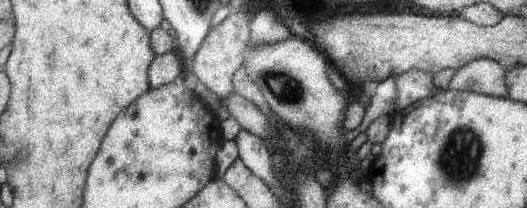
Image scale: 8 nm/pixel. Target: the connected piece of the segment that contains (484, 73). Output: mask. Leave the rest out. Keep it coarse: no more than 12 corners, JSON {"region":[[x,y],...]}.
{"region":[[472,60],[455,70],[447,89],[507,99],[504,68]]}

